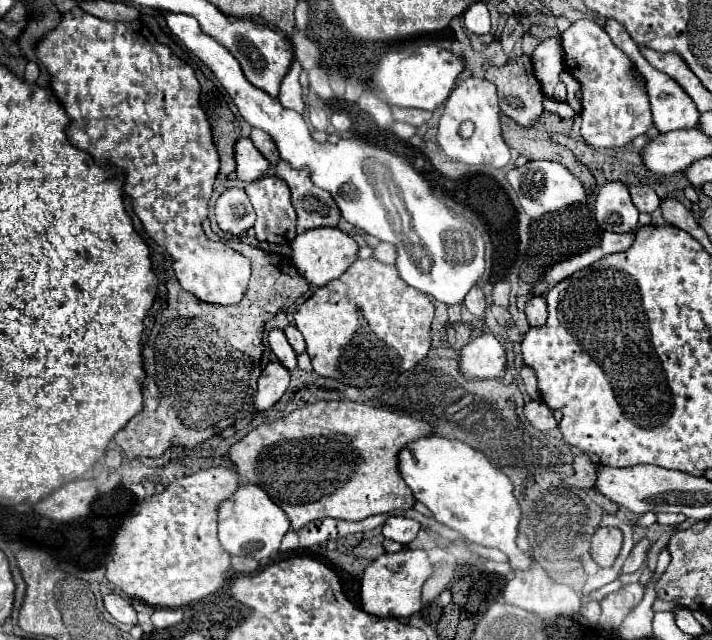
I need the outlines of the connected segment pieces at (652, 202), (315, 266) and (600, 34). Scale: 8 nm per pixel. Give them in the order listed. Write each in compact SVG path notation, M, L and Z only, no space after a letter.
M634 185L634 187L630 187L630 195L632 195L632 201L638 207L638 211L652 213L660 205L660 197L648 185Z
M318 227L308 229L304 233L298 233L292 241L292 263L302 273L302 277L308 279L310 285L326 285L332 279L338 279L354 261L356 261L358 245L352 237L342 233L336 227Z
M580 19L560 33L566 71L582 87L582 137L596 149L626 147L638 135L644 135L652 125L650 99L646 83L636 79L636 65L618 49L602 25L592 19Z

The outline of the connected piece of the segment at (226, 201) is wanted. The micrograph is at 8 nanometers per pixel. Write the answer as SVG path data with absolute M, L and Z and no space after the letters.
M230 187L218 197L214 215L216 215L218 227L224 233L232 233L232 235L242 235L244 231L254 227L254 221L256 221L254 207L250 205L244 189L238 189L238 187Z

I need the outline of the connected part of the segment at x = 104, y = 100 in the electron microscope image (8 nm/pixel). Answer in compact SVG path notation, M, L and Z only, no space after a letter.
M78 7L66 11L56 29L42 37L36 59L48 69L52 95L70 117L70 125L66 127L68 141L90 153L94 163L102 167L112 165L126 173L124 193L132 199L134 213L142 221L148 237L170 253L172 269L180 285L206 303L238 303L250 281L250 261L224 243L210 241L202 231L214 179L220 169L220 155L200 103L200 83L194 69L176 57L168 45L158 43L142 21L102 21Z

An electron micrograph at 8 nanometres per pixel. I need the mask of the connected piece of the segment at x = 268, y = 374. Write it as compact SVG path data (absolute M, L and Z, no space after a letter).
M270 361L260 377L258 377L258 391L254 397L254 407L256 409L270 409L288 389L290 383L290 373L282 363Z

